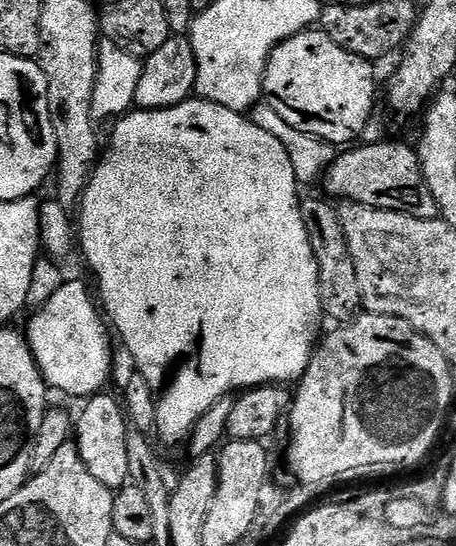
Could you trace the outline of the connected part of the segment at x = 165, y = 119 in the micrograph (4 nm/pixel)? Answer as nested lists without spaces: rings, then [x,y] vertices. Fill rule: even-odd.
[[[189,99],[189,100],[186,100],[186,101],[184,101],[184,102],[180,102],[180,104],[179,104],[179,105],[178,105],[178,106],[172,106],[172,107],[171,107],[171,108],[170,108],[170,109],[156,109],[156,110],[150,110],[150,109],[138,109],[138,110],[137,110],[137,111],[131,111],[131,112],[129,112],[129,113],[127,113],[127,114],[125,114],[125,115],[122,115],[122,116],[119,116],[119,117],[118,117],[118,118],[117,118],[117,121],[116,121],[116,124],[118,124],[118,126],[116,126],[116,127],[115,127],[115,129],[114,129],[114,134],[112,134],[112,135],[111,135],[111,137],[110,137],[110,146],[108,146],[108,147],[107,147],[107,149],[106,149],[106,146],[105,146],[105,149],[104,149],[104,152],[103,152],[103,153],[102,153],[102,154],[101,154],[101,156],[99,156],[99,159],[98,159],[98,166],[96,166],[96,168],[95,168],[95,169],[94,169],[94,174],[93,174],[93,175],[91,175],[91,176],[90,176],[90,182],[89,182],[89,183],[88,183],[88,187],[87,187],[87,188],[86,188],[86,193],[85,193],[85,195],[84,195],[84,196],[82,196],[82,204],[81,204],[81,205],[79,205],[79,206],[78,206],[78,208],[77,208],[77,210],[76,210],[76,241],[77,241],[77,244],[78,244],[78,245],[79,245],[79,246],[80,246],[80,253],[81,253],[81,249],[82,249],[82,253],[83,253],[83,255],[84,255],[84,256],[86,256],[86,261],[87,261],[87,263],[88,263],[88,264],[90,264],[90,269],[91,269],[91,271],[92,271],[92,272],[94,272],[94,277],[95,277],[95,279],[96,279],[96,280],[98,280],[98,293],[99,293],[99,294],[98,294],[98,293],[97,293],[97,296],[98,296],[98,297],[99,297],[99,298],[100,298],[100,305],[101,305],[101,308],[102,308],[102,309],[103,309],[103,310],[104,310],[104,313],[105,313],[105,316],[106,316],[106,317],[107,317],[107,318],[108,318],[108,321],[109,321],[109,317],[108,317],[108,316],[110,316],[110,321],[111,321],[111,323],[112,323],[112,324],[114,324],[114,329],[115,329],[115,331],[116,331],[116,332],[118,332],[118,333],[119,333],[119,335],[120,335],[120,336],[122,336],[122,342],[120,342],[120,345],[121,345],[121,348],[124,348],[124,349],[127,349],[127,350],[128,350],[128,352],[129,352],[129,353],[130,353],[130,354],[131,354],[131,355],[132,355],[132,359],[133,359],[133,360],[134,360],[134,368],[135,368],[135,370],[136,370],[136,371],[137,371],[137,373],[138,373],[138,374],[140,374],[140,376],[142,376],[142,377],[143,377],[143,378],[144,378],[144,379],[148,379],[148,387],[152,387],[152,391],[153,391],[153,392],[154,392],[154,394],[156,394],[156,395],[158,395],[158,394],[160,394],[160,396],[159,396],[159,397],[158,397],[158,406],[157,406],[157,407],[156,407],[156,433],[157,433],[157,436],[159,436],[159,435],[160,435],[160,436],[162,436],[162,441],[163,441],[163,443],[164,443],[164,444],[166,444],[166,445],[178,445],[178,444],[180,444],[180,443],[181,443],[181,441],[182,441],[182,444],[183,444],[183,442],[185,442],[185,441],[186,441],[186,440],[187,440],[187,438],[189,438],[189,436],[190,436],[190,434],[191,434],[191,433],[193,433],[193,432],[194,432],[194,425],[195,425],[195,424],[196,424],[196,423],[197,423],[197,422],[198,422],[198,420],[199,420],[199,419],[201,419],[201,417],[203,417],[203,416],[204,416],[204,415],[205,415],[205,414],[206,414],[206,413],[207,413],[207,411],[208,411],[208,410],[209,410],[209,409],[211,409],[211,408],[212,408],[212,406],[214,406],[214,405],[215,405],[215,403],[216,403],[216,402],[217,402],[217,401],[221,401],[221,400],[223,400],[223,399],[226,399],[226,398],[229,398],[229,397],[230,397],[230,396],[231,396],[231,394],[230,394],[230,392],[232,392],[232,391],[233,391],[233,389],[238,389],[238,390],[237,390],[237,391],[249,391],[249,390],[252,390],[252,389],[257,389],[257,388],[259,388],[259,387],[270,387],[270,386],[273,386],[273,385],[274,385],[274,384],[275,384],[275,383],[290,383],[290,382],[286,382],[286,381],[291,381],[291,383],[294,383],[294,382],[297,382],[297,381],[298,381],[298,380],[299,380],[299,379],[301,379],[301,377],[302,377],[302,376],[303,376],[303,375],[304,375],[304,371],[305,371],[305,370],[306,370],[306,368],[307,368],[307,367],[308,367],[308,363],[309,363],[309,362],[310,362],[310,357],[311,357],[311,356],[312,356],[312,355],[313,355],[313,354],[314,354],[314,351],[315,351],[315,348],[316,348],[316,346],[317,346],[317,345],[318,345],[318,344],[319,344],[319,341],[320,341],[320,332],[319,332],[319,333],[318,333],[318,328],[320,328],[320,327],[321,327],[321,325],[322,325],[322,321],[323,321],[323,322],[324,322],[324,314],[323,314],[323,312],[322,312],[322,296],[321,296],[321,295],[320,295],[320,279],[319,279],[319,278],[318,278],[318,264],[317,264],[317,263],[316,263],[316,259],[315,259],[315,258],[314,258],[314,252],[313,252],[313,251],[312,251],[312,243],[311,243],[311,242],[310,242],[310,240],[309,240],[309,239],[308,239],[308,231],[307,231],[307,230],[306,230],[306,228],[305,228],[305,227],[304,227],[304,219],[303,219],[303,218],[302,218],[302,206],[301,206],[301,204],[300,204],[300,196],[299,196],[299,197],[298,197],[298,192],[300,192],[300,186],[299,186],[299,183],[298,183],[298,180],[297,180],[297,179],[296,179],[296,171],[292,171],[292,159],[288,159],[288,151],[284,151],[284,143],[280,143],[280,139],[276,139],[276,135],[268,135],[268,131],[264,131],[264,127],[256,127],[256,123],[255,123],[255,122],[254,122],[254,120],[253,120],[253,119],[251,119],[251,118],[250,118],[250,117],[249,117],[249,116],[247,116],[247,114],[246,114],[246,113],[237,113],[237,112],[236,112],[236,111],[232,111],[232,110],[231,110],[231,109],[229,109],[229,108],[228,108],[228,107],[220,107],[220,106],[219,106],[219,105],[217,105],[217,104],[216,104],[216,103],[212,103],[212,102],[211,102],[211,101],[204,101],[204,100],[201,100],[201,99]],[[169,357],[182,357],[182,362],[180,362],[180,363],[179,363],[179,365],[178,365],[178,366],[176,366],[176,367],[175,367],[175,369],[174,369],[174,374],[172,374],[172,375],[171,375],[171,377],[170,377],[170,378],[168,378],[168,379],[167,379],[167,381],[166,381],[166,382],[164,382],[164,383],[163,383],[163,385],[162,385],[162,380],[164,380],[164,379],[165,379],[165,377],[166,377],[166,360],[168,360],[168,359],[169,359]]]

